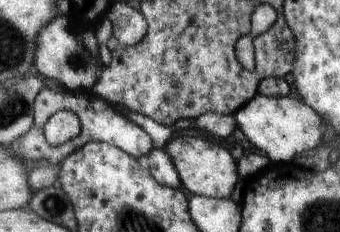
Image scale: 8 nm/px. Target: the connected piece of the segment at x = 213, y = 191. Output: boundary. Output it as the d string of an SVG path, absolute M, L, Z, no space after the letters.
M181 135L170 140L165 146L165 150L174 162L174 167L178 172L182 187L188 189L192 195L204 196L207 198L229 198L232 193L234 183L238 181L236 165L232 155L214 143L208 143L204 139Z

